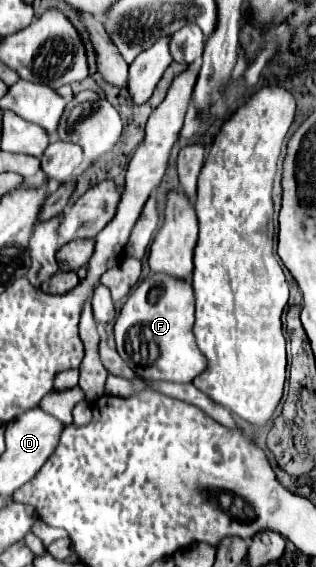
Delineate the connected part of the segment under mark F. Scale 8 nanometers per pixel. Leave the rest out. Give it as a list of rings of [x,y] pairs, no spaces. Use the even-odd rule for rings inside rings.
[[[150,274],[150,278],[140,282],[138,288],[130,294],[130,298],[126,300],[126,304],[122,306],[122,310],[116,318],[114,334],[116,334],[118,354],[136,372],[136,376],[140,376],[142,380],[188,384],[206,366],[206,358],[196,348],[192,324],[194,324],[194,292],[192,292],[192,286],[186,280],[170,278],[164,274]]]

